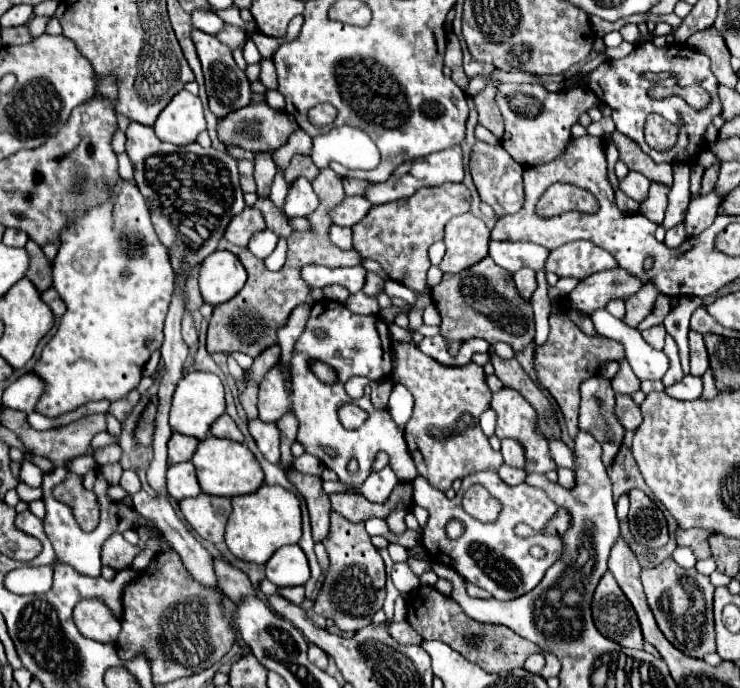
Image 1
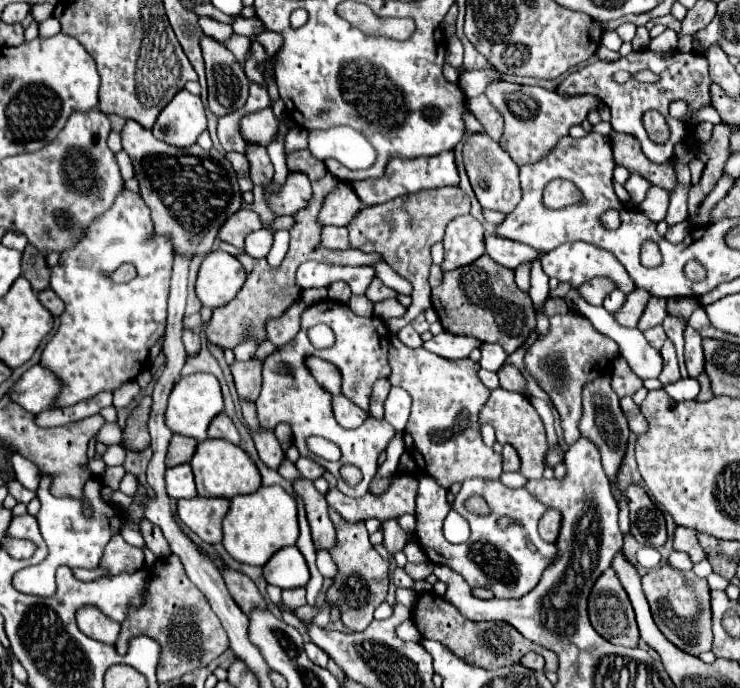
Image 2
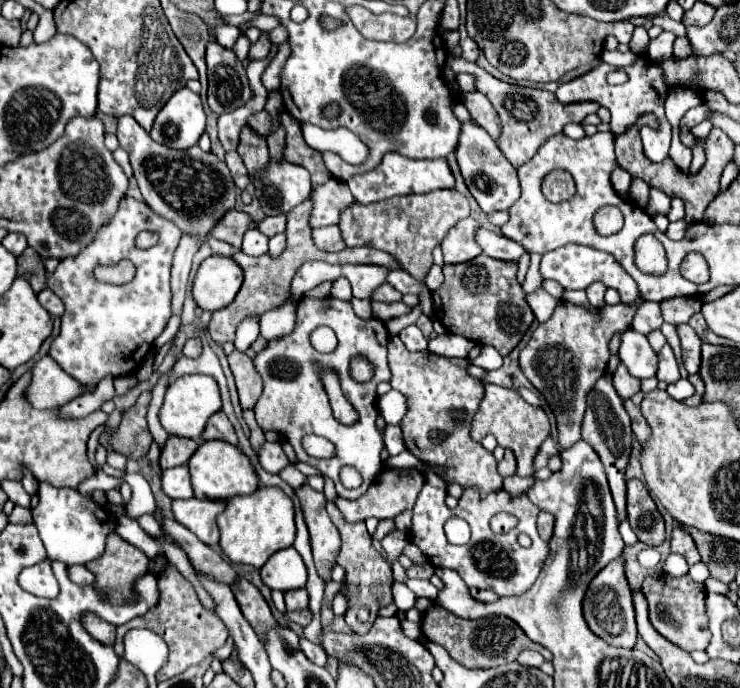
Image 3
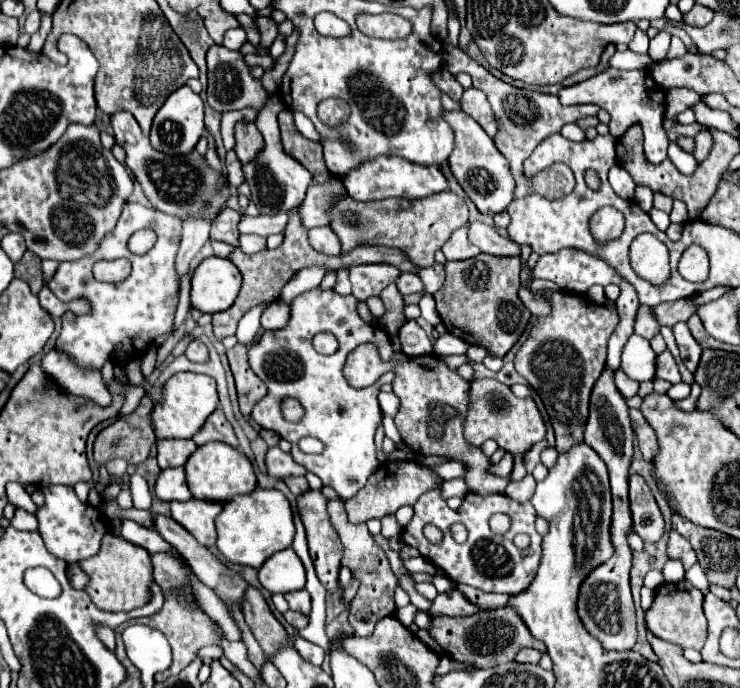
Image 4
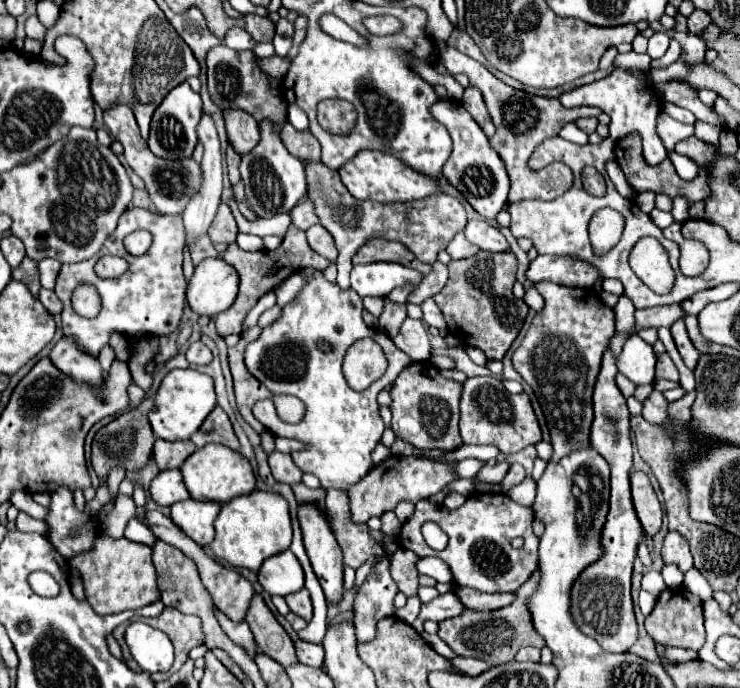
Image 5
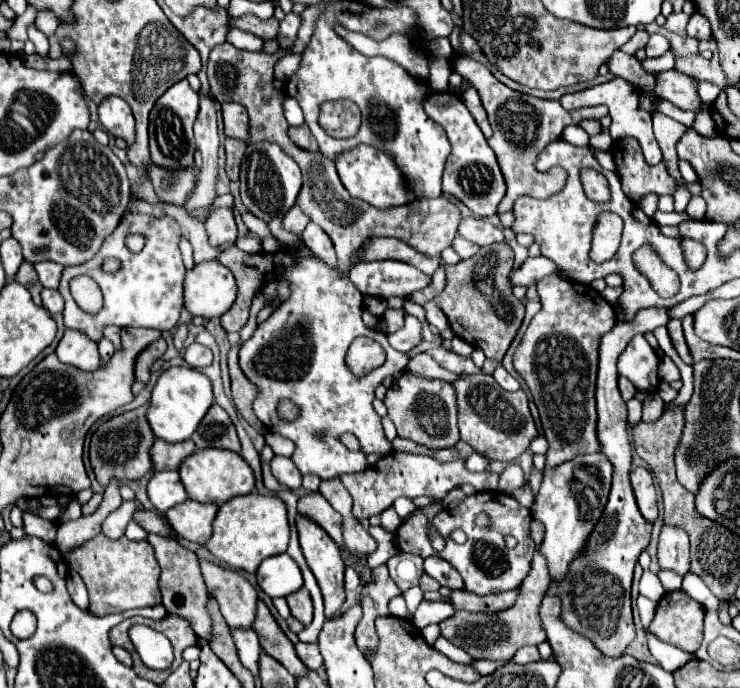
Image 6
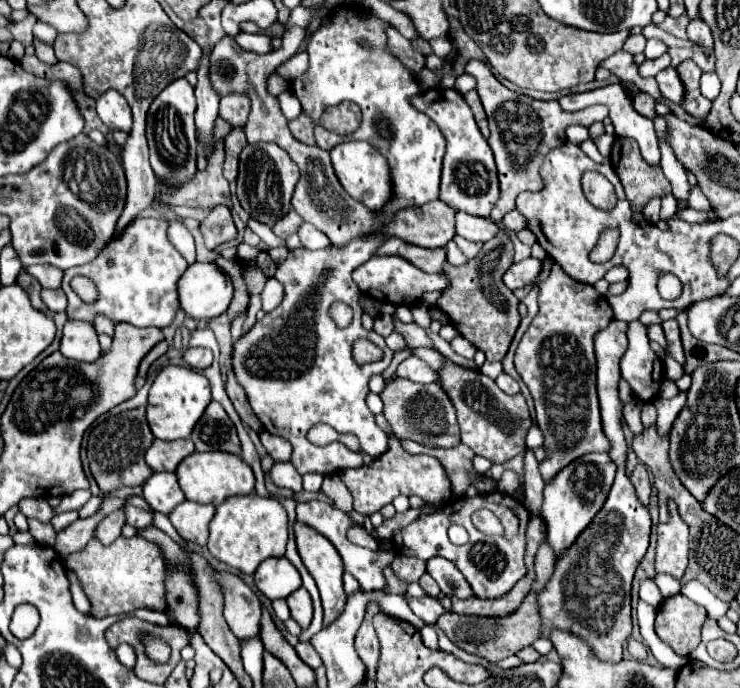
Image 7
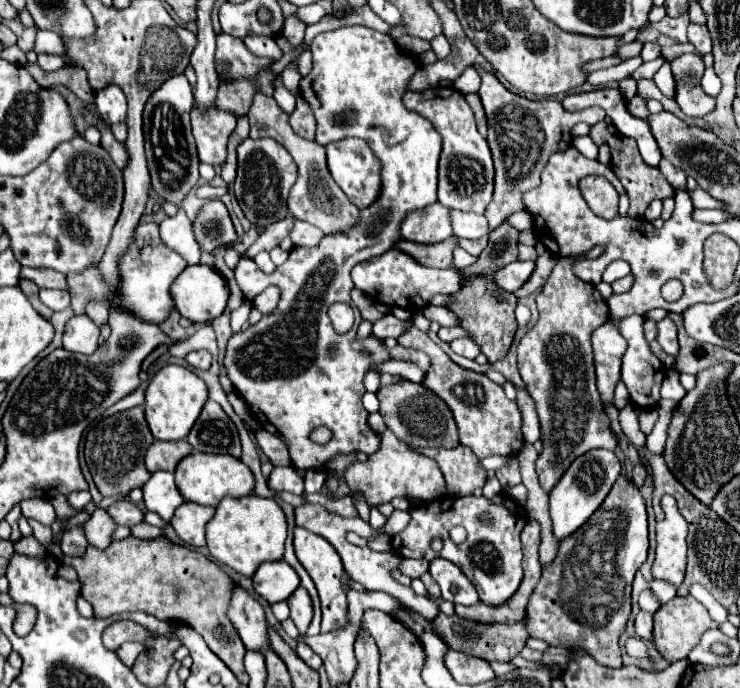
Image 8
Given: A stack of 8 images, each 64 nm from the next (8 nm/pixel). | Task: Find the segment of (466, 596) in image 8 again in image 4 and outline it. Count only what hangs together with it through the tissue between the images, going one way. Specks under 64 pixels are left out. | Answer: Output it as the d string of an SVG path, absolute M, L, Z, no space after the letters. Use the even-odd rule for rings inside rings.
M422 556L406 560L404 566L406 566L408 572L426 572L426 574L430 574L430 576L440 576L440 578L446 576L446 572L444 572L440 566L436 566L432 560L422 558Z

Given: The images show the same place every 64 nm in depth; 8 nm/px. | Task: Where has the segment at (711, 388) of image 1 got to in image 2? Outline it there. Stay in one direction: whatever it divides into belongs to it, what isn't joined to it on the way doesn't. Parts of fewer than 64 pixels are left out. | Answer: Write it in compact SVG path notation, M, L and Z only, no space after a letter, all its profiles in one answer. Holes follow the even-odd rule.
M702 372L696 380L700 382L700 394L698 394L694 400L696 400L696 402L706 402L706 400L710 400L710 398L712 398L712 392L710 392L710 380L708 380L708 376Z

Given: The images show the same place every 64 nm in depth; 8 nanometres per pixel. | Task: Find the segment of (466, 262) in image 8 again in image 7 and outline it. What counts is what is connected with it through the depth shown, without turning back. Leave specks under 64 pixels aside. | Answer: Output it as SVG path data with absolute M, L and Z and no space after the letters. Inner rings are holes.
M450 240L450 242L448 242L446 250L448 250L448 262L450 262L450 264L454 264L454 266L462 266L462 264L468 260L468 258L460 252L460 248L456 246L456 242L454 242L454 240Z

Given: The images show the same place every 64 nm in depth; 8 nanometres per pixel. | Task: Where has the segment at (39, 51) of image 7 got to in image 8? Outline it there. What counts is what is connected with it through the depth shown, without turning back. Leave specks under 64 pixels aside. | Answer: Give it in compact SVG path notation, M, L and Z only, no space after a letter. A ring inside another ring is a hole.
M38 56L38 66L44 70L44 72L56 72L64 66L62 60L58 60L58 56Z

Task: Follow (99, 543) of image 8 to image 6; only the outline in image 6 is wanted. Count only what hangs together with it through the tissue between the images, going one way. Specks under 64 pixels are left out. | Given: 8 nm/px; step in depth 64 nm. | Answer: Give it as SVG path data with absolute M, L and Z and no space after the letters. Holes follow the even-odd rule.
M122 502L122 506L118 510L114 510L102 524L102 534L108 536L110 540L116 540L120 536L124 536L124 530L128 526L128 522L132 520L136 506L134 502Z

